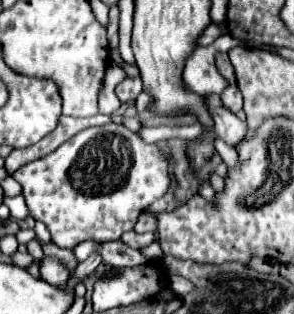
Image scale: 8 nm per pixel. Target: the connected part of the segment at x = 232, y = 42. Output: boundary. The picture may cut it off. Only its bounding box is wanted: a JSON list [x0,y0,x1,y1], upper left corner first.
[185,34,239,96]

